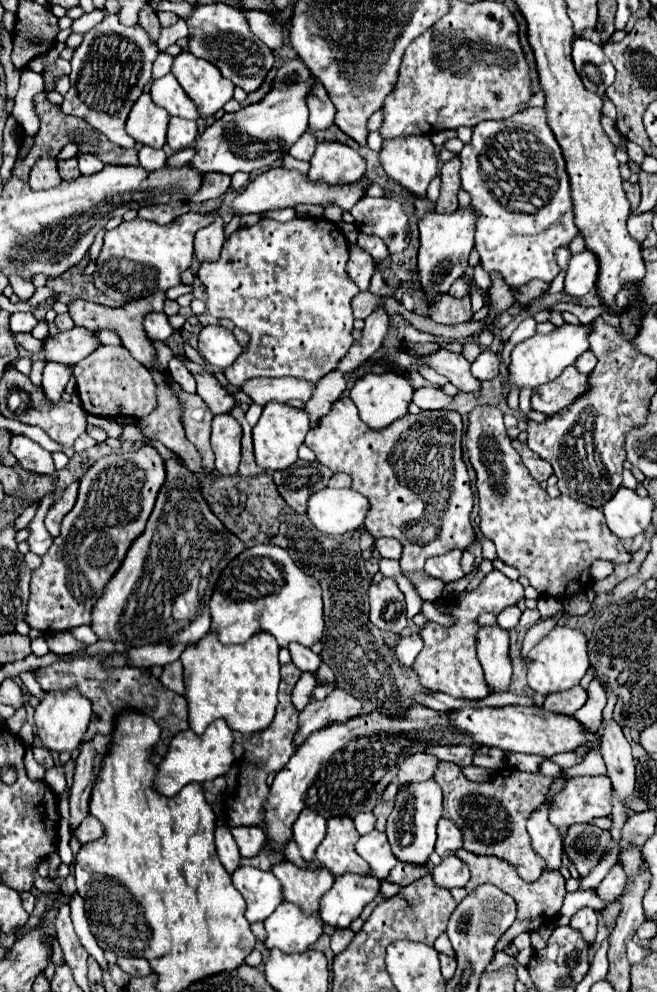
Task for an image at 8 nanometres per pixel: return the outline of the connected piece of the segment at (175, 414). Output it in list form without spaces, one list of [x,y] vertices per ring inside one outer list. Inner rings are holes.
[[[150,368],[150,372],[158,384],[160,408],[156,408],[156,412],[148,414],[144,420],[136,420],[136,426],[142,428],[144,436],[160,440],[168,450],[178,454],[196,474],[204,474],[200,452],[190,440],[186,440],[184,428],[180,424],[180,404],[176,404],[176,396],[172,396],[172,390],[158,370]]]

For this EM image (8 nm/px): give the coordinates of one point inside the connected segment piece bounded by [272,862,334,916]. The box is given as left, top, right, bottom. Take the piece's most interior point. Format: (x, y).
(303, 887)

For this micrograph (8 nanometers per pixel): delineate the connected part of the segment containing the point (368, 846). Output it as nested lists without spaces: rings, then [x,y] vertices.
[[[378,830],[360,836],[360,840],[356,842],[356,852],[370,864],[372,876],[376,876],[378,880],[384,880],[398,864],[398,858],[394,856],[386,834]]]

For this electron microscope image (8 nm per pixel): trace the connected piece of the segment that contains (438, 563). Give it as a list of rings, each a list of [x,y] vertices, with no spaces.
[[[452,550],[444,556],[434,556],[430,560],[426,560],[426,566],[424,570],[434,576],[434,578],[440,578],[442,582],[454,582],[458,578],[462,578],[462,570],[460,570],[460,558],[462,558],[462,552],[460,550]]]

